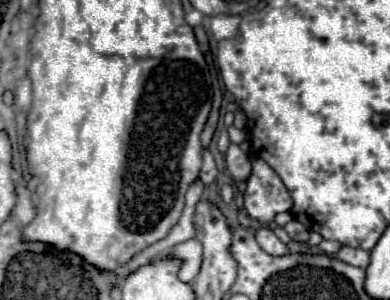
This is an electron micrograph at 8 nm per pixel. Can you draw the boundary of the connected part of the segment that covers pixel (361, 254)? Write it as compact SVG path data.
M342 247L336 257L348 265L354 265L354 267L360 267L360 269L366 269L368 267L368 261L370 261L370 255L368 251L362 251L362 249L354 249L354 247Z

